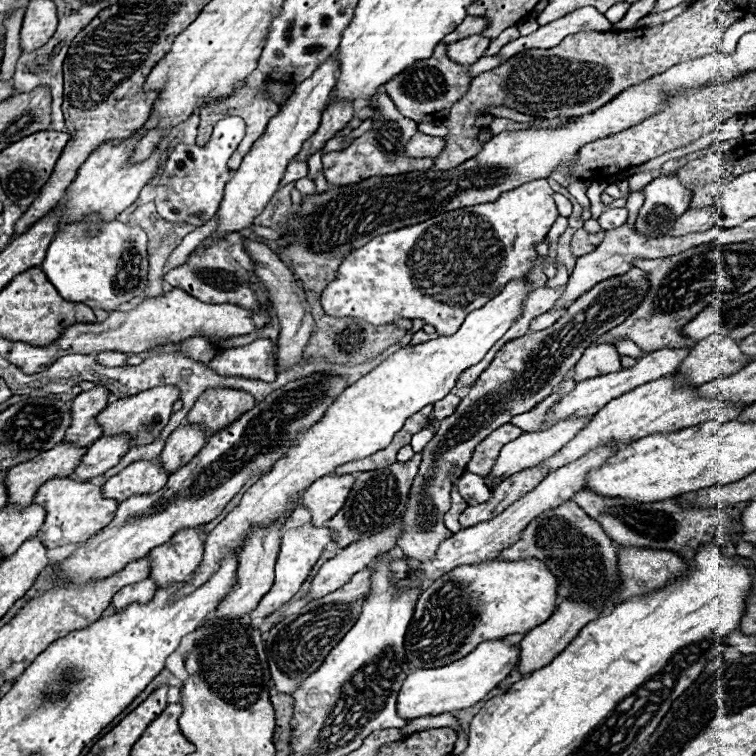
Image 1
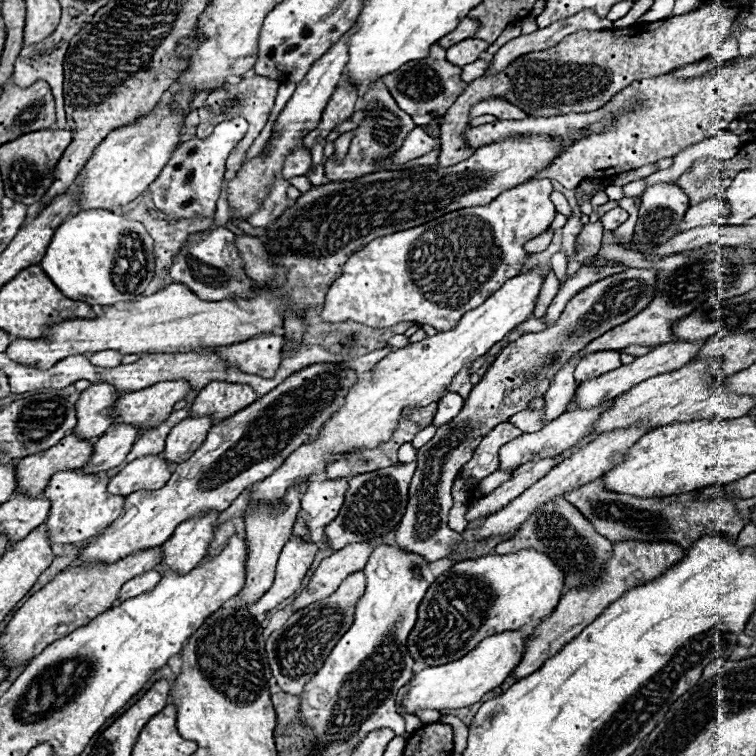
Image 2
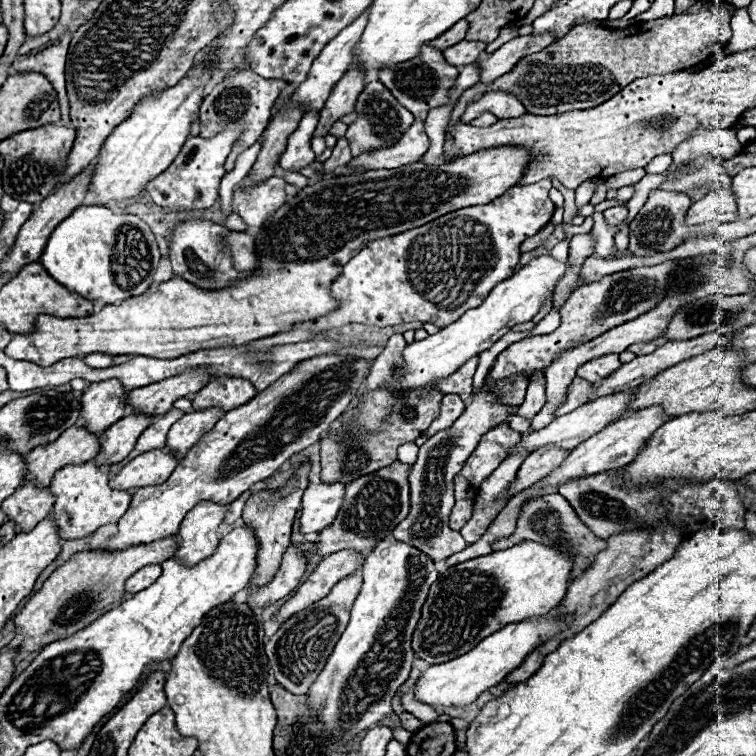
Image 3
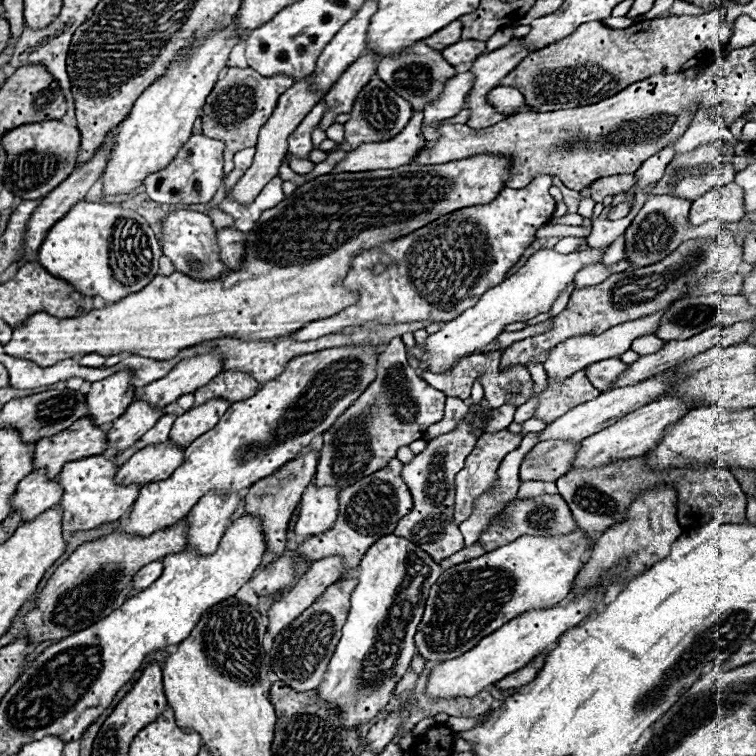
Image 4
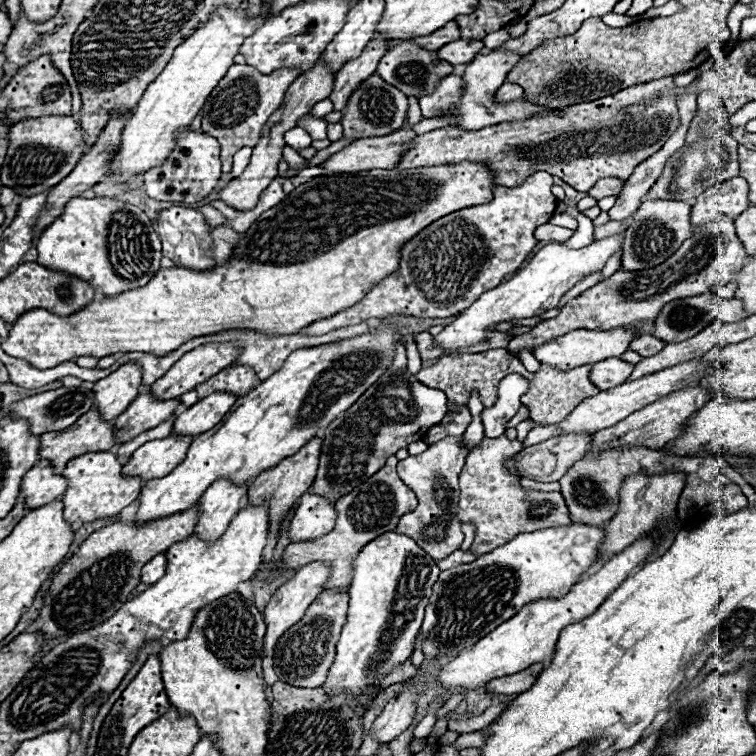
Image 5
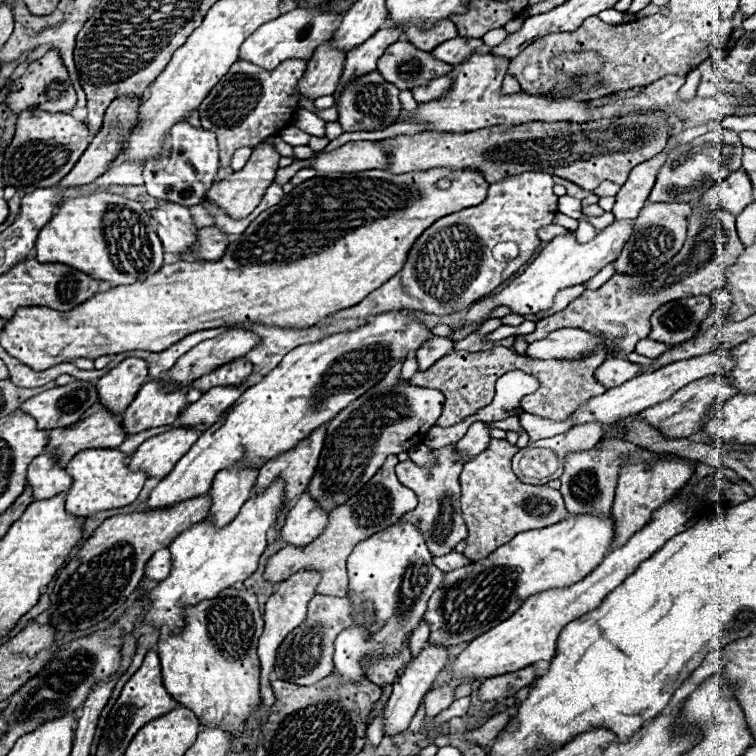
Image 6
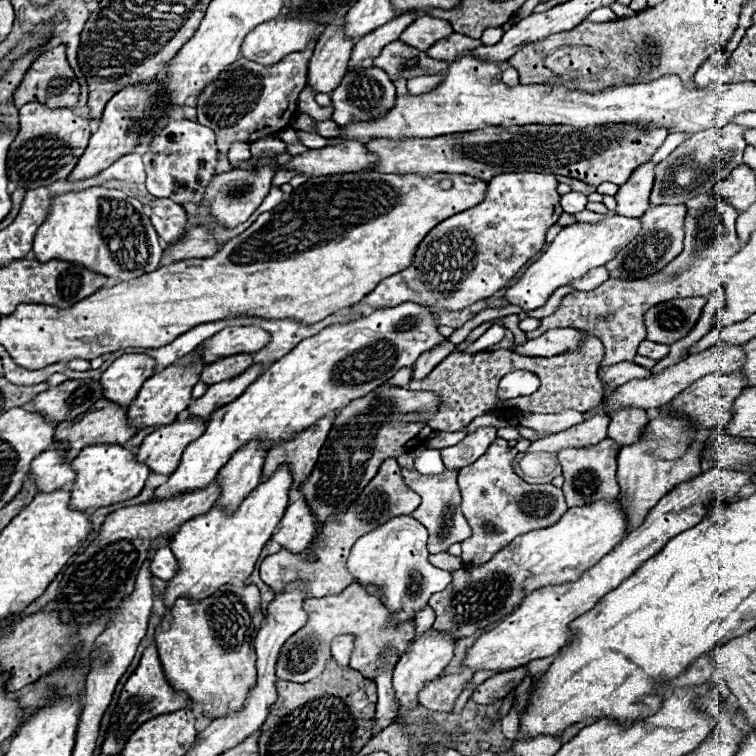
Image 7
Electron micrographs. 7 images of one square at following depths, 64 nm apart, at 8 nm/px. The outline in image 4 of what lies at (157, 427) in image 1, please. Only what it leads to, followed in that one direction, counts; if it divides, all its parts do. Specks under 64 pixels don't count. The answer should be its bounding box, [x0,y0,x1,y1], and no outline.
[136,350,224,406]

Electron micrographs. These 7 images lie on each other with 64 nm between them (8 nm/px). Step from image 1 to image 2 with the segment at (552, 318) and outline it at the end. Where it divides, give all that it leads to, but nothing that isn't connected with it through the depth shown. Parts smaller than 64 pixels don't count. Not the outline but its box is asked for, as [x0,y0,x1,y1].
[518,316,546,333]

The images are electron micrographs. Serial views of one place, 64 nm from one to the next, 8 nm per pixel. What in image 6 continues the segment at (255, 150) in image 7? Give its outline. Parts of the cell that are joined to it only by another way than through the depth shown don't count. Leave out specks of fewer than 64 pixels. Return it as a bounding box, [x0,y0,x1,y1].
[264,136,294,158]

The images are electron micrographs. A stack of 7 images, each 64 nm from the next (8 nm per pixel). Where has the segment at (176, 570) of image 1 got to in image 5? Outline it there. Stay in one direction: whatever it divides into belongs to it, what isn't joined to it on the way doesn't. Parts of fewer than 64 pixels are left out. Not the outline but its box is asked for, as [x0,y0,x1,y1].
[196,478,248,542]

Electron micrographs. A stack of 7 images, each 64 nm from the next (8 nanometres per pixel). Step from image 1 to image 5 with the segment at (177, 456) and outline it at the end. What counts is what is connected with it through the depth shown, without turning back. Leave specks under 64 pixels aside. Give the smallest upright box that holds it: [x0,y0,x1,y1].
[174,392,236,436]

